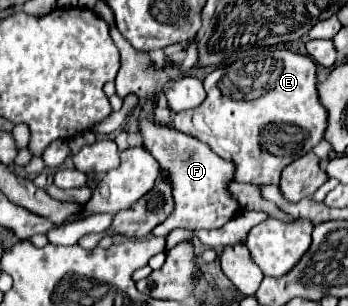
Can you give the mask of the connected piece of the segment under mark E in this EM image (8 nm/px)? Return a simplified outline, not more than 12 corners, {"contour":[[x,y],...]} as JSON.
{"contour":[[264,51],[212,71],[176,131],[278,185],[324,139],[316,63]]}

